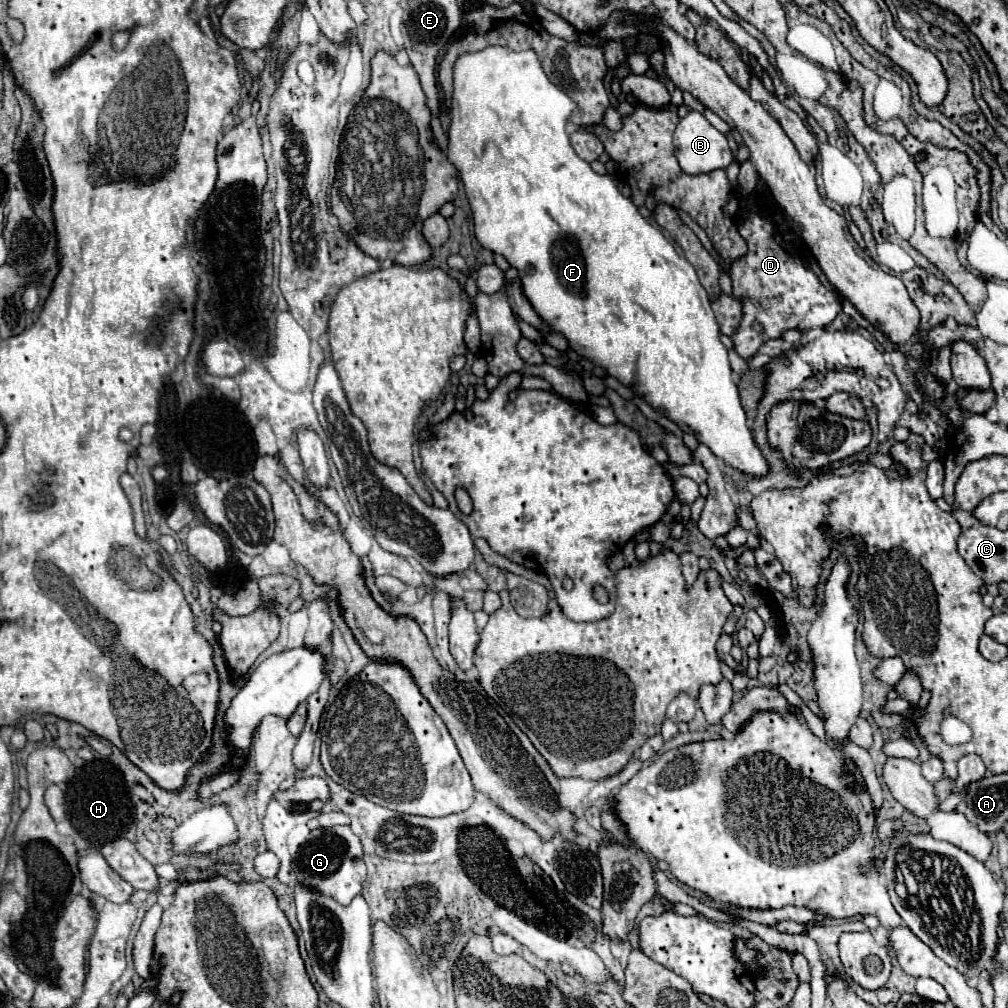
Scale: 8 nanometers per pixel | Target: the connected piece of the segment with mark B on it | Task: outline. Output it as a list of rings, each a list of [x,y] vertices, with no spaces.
[[[689,111],[687,117],[683,117],[675,129],[675,155],[681,165],[681,169],[689,175],[699,175],[699,173],[709,173],[713,169],[727,169],[733,163],[733,151],[729,149],[727,137],[717,131],[699,111]]]

